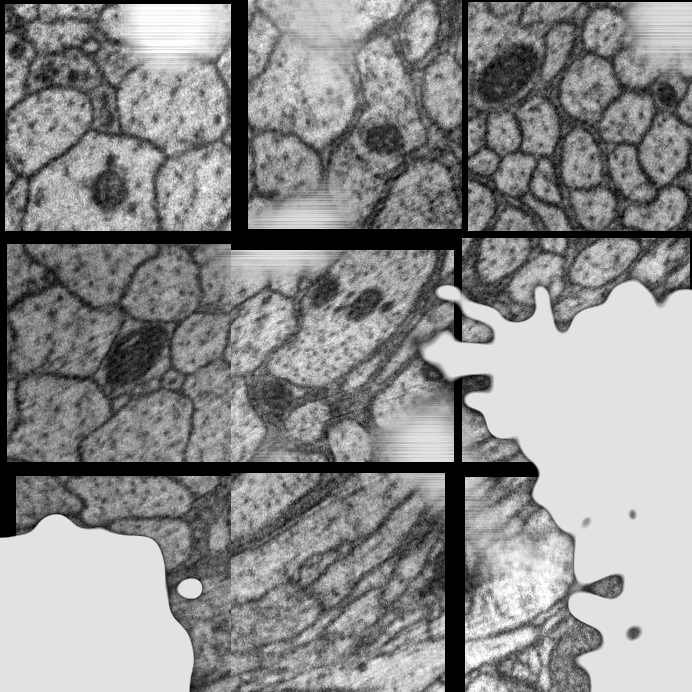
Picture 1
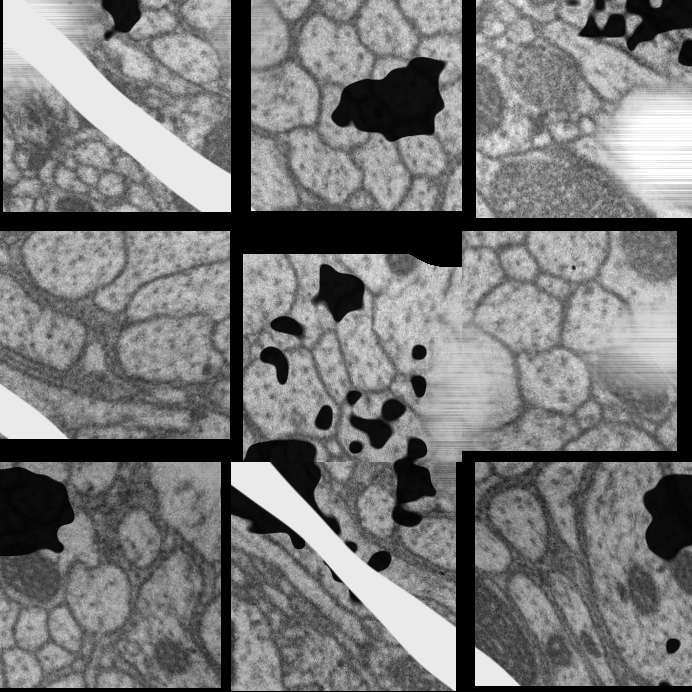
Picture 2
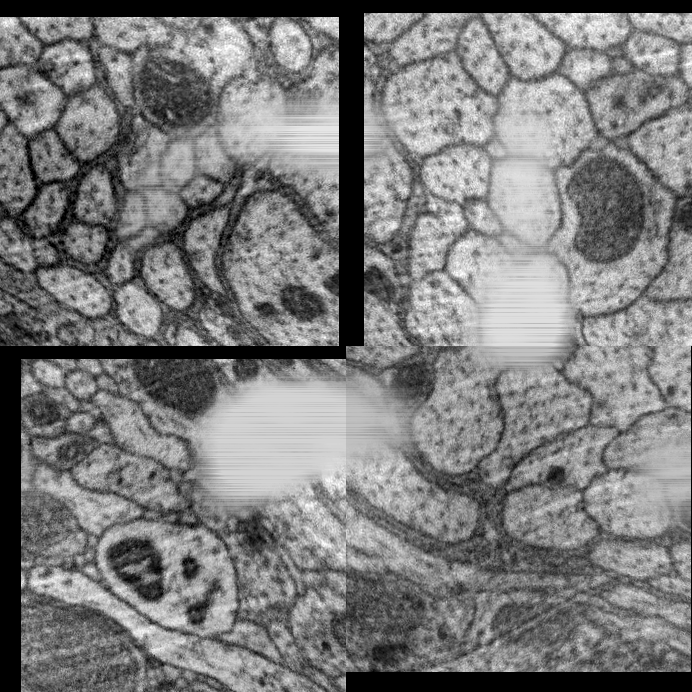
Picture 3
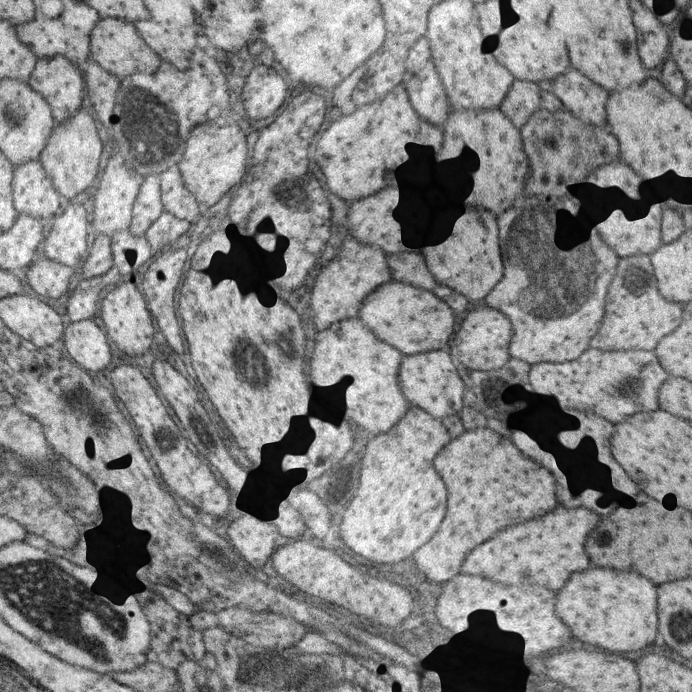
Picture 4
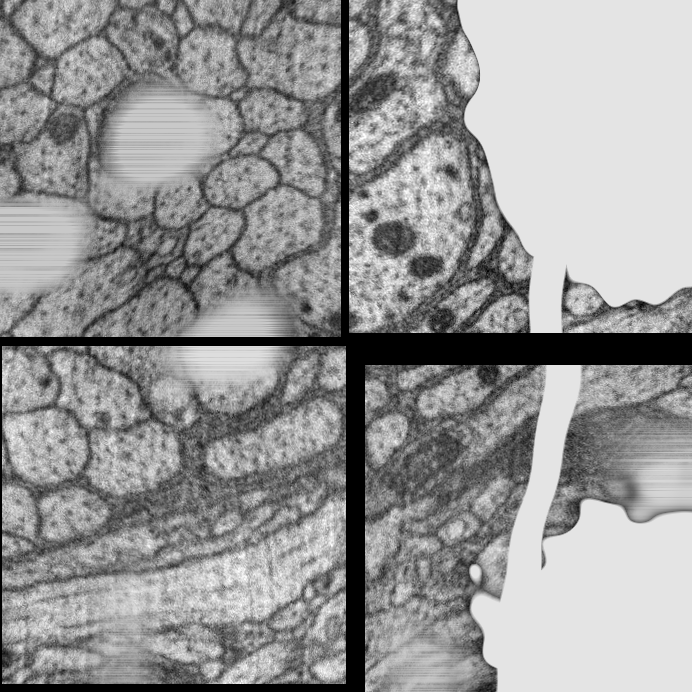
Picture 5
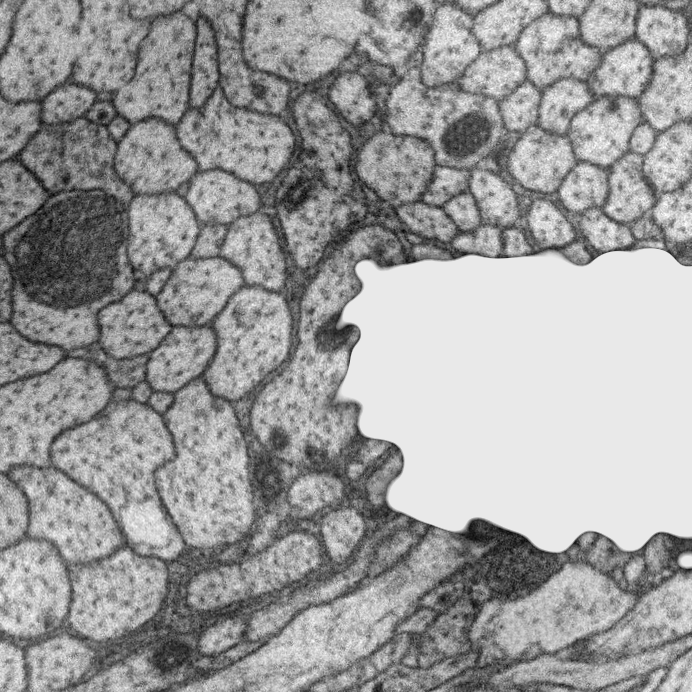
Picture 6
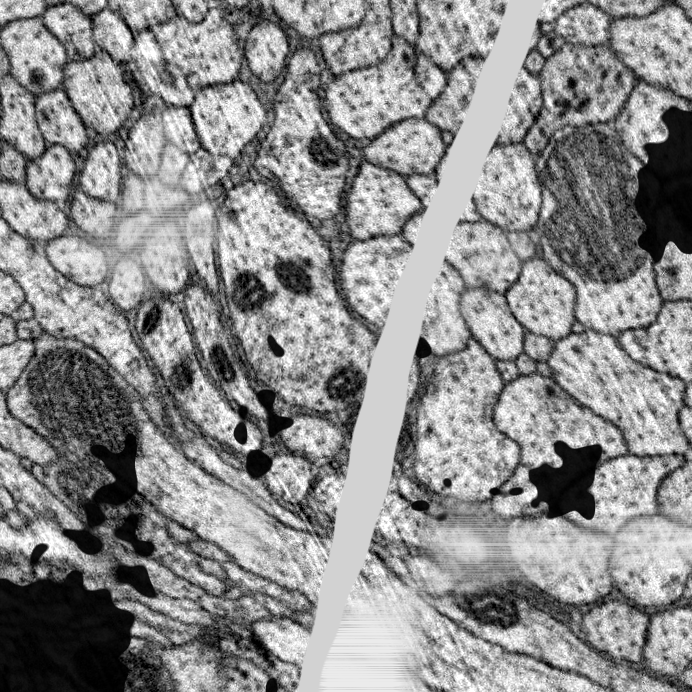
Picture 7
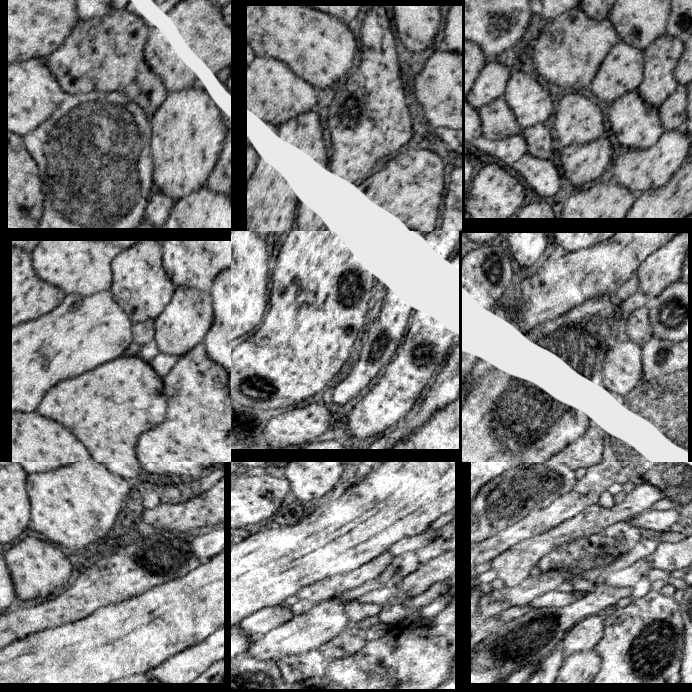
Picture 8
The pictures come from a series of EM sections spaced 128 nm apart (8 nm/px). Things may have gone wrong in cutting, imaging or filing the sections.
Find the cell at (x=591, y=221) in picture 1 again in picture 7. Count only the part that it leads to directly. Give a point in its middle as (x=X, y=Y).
(x=98, y=219)

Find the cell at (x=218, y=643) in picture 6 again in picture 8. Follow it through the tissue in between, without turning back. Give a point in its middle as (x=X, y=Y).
(x=206, y=546)

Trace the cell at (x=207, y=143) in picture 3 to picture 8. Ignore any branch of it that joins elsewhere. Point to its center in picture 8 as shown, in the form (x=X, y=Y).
(x=490, y=87)

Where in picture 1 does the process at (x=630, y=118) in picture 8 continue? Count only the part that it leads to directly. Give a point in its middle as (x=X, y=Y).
(x=624, y=166)

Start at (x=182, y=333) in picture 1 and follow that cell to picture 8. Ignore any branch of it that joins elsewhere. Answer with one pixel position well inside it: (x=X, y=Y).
(x=184, y=323)

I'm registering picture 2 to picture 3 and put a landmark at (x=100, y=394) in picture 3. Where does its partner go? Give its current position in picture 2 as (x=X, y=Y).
(x=125, y=192)

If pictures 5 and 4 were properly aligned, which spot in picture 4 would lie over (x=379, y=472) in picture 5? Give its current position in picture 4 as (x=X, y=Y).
(x=253, y=569)

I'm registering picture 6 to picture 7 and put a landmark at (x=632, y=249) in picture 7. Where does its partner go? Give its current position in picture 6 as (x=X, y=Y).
(x=39, y=283)

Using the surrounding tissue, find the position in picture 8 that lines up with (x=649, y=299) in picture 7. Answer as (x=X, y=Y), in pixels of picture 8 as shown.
(x=45, y=251)

